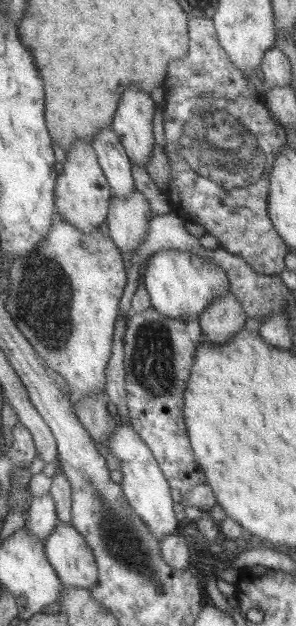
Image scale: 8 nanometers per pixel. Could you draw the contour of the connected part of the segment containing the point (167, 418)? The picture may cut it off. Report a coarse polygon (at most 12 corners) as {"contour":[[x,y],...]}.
{"contour":[[151,306],[128,318],[123,367],[131,425],[173,501],[210,511],[184,391],[200,318]]}

